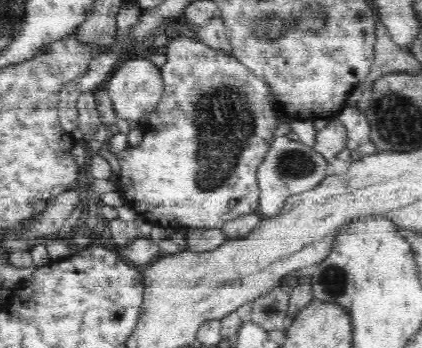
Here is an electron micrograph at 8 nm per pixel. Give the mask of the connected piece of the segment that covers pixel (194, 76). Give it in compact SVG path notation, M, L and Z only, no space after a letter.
M180 36L169 39L164 50L166 63L160 67L160 74L164 83L163 93L155 111L147 114L147 123L143 125L143 140L139 145L131 146L117 155L120 165L120 177L117 179L118 192L126 203L135 209L138 217L150 222L152 226L165 228L165 230L172 227L222 229L225 223L235 219L235 217L258 211L259 186L256 171L275 139L273 132L279 124L277 108L274 103L273 107L269 103L272 99L268 85L260 79L257 81L255 76L251 75L249 68L239 63L235 56L213 49L201 41Z

